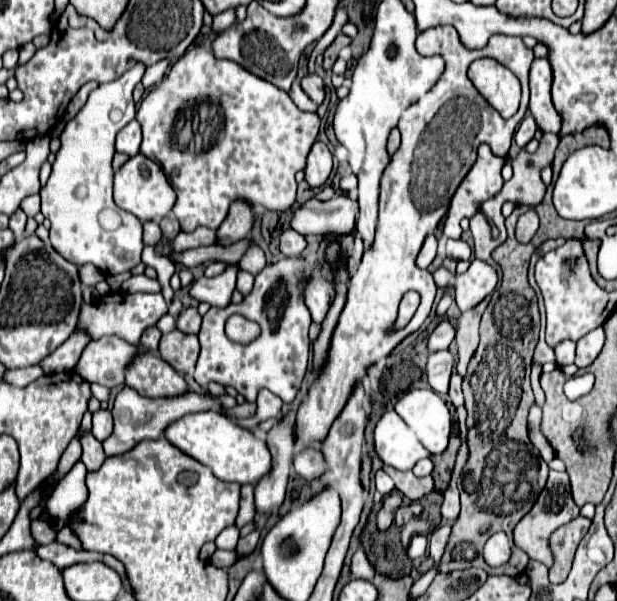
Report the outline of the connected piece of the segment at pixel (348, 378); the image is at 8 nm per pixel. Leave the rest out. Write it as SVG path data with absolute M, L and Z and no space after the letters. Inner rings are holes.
M434 26L418 34L416 50L424 56L442 56L446 60L446 70L426 96L400 116L398 130L402 134L402 144L390 158L380 180L380 212L374 246L366 250L358 272L350 278L346 306L334 328L326 362L318 370L306 400L296 412L294 436L304 448L312 448L320 444L320 440L326 440L332 422L346 406L356 384L362 382L366 370L380 358L388 356L402 338L416 332L428 318L436 296L436 284L428 270L420 270L416 266L416 256L424 238L432 234L446 216L456 188L476 162L478 146L488 144L494 154L506 156L514 130L528 110L528 74L534 54L522 44L522 38L492 36L486 48L466 50L452 26ZM484 56L510 68L522 82L520 110L510 120L502 120L490 104L484 104L482 94L476 92L474 84L466 76L472 60ZM408 290L416 290L422 296L422 302L412 320L402 330L396 330L398 306Z

